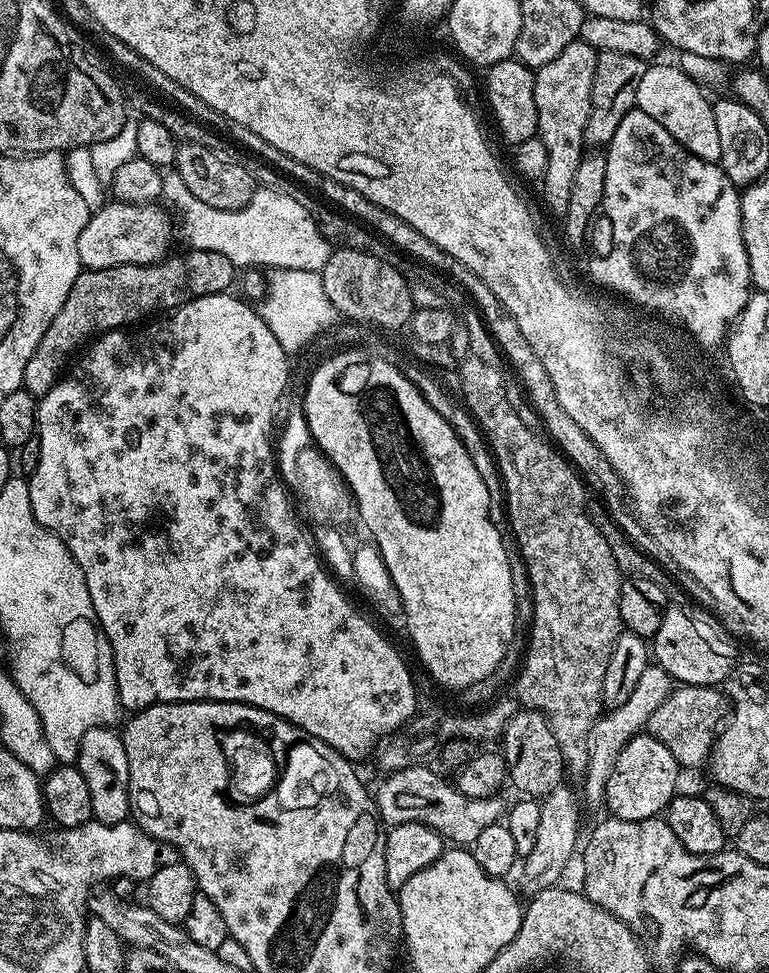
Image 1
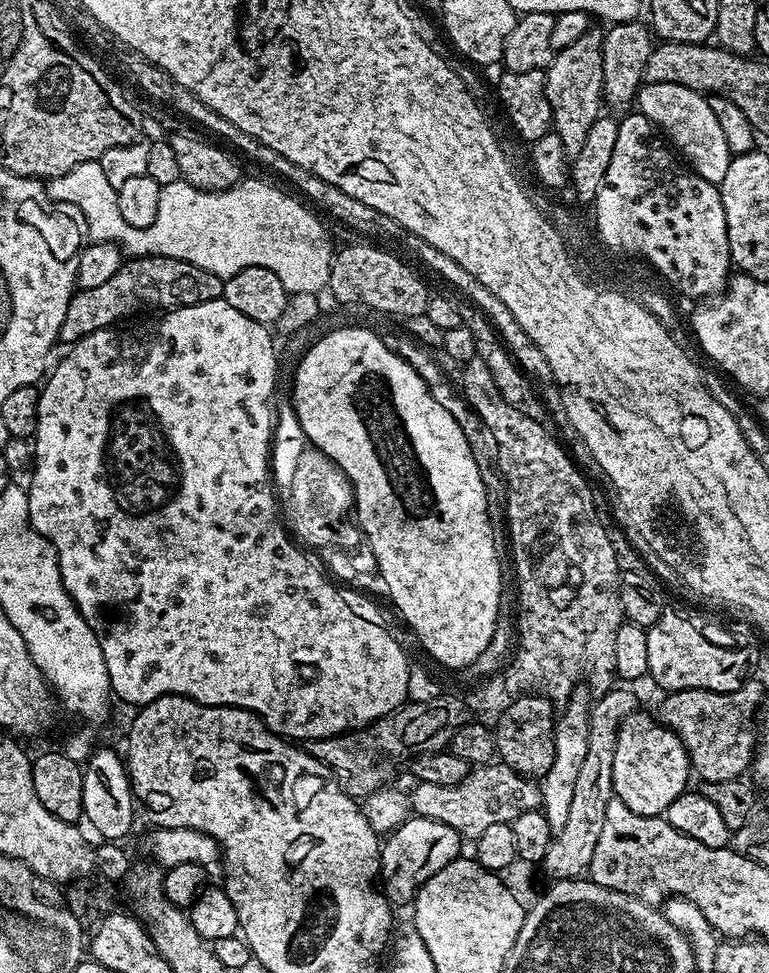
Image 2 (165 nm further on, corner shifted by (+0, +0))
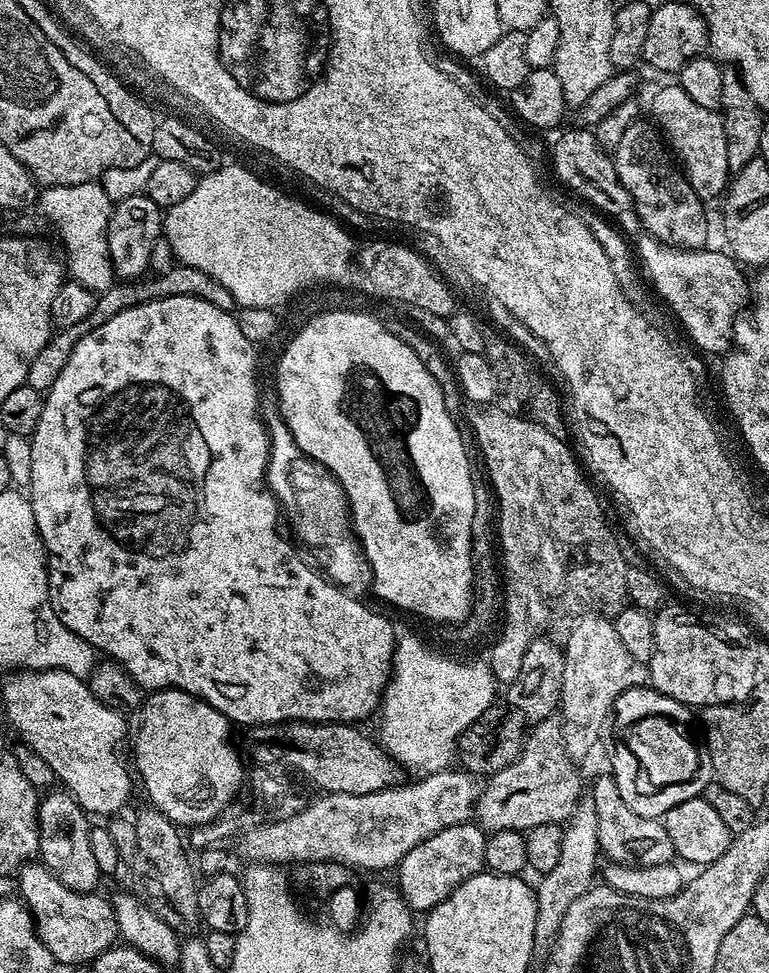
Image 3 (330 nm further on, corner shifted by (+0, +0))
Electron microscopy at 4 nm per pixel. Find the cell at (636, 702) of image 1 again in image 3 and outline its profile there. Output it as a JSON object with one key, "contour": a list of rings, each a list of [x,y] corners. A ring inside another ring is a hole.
{"contour":[[[584,798],[577,803],[575,811],[568,817],[563,825],[562,851],[558,853],[558,862],[554,862],[554,868],[543,873],[539,877],[540,885],[535,885],[536,897],[536,921],[534,922],[534,949],[537,953],[545,953],[551,949],[558,930],[560,920],[566,914],[570,902],[582,894],[586,894],[588,888],[593,887],[592,875],[597,875],[596,856],[601,855],[598,842],[598,814],[594,810],[594,802],[590,798]]]}

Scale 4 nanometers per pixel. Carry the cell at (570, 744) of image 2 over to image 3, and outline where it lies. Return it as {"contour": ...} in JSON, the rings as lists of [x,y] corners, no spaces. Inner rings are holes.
{"contour":[[[589,614],[575,621],[572,633],[568,636],[568,645],[563,645],[565,672],[562,678],[558,716],[561,734],[564,739],[564,750],[573,762],[581,762],[588,756],[588,751],[600,740],[600,731],[605,731],[610,720],[614,702],[622,693],[631,688],[638,688],[649,683],[648,666],[638,662],[631,656],[626,646],[618,639],[618,630],[609,617],[599,614]]]}

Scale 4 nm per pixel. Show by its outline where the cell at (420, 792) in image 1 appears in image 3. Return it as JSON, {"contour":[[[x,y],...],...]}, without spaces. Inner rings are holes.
{"contour":[[[549,718],[531,725],[524,737],[520,756],[506,770],[487,777],[485,786],[476,797],[474,816],[481,828],[489,833],[498,830],[527,830],[543,824],[563,825],[575,811],[581,799],[577,765],[564,750],[562,734],[556,736],[560,720]]]}

